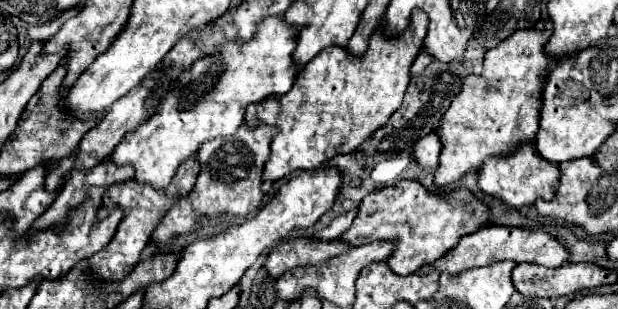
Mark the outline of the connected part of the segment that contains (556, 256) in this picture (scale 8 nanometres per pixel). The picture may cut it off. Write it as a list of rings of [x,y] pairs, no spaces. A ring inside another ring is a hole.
[[[486,226],[474,234],[460,238],[458,246],[452,252],[448,252],[446,256],[442,256],[440,260],[436,260],[432,264],[432,268],[438,268],[440,272],[446,270],[446,272],[458,274],[462,270],[476,268],[476,266],[490,266],[492,262],[500,262],[506,258],[512,258],[518,264],[532,262],[532,264],[542,264],[546,268],[558,268],[558,266],[568,264],[570,252],[562,240],[558,240],[556,236],[552,236],[540,228],[524,230],[524,228],[508,228],[508,226]]]

